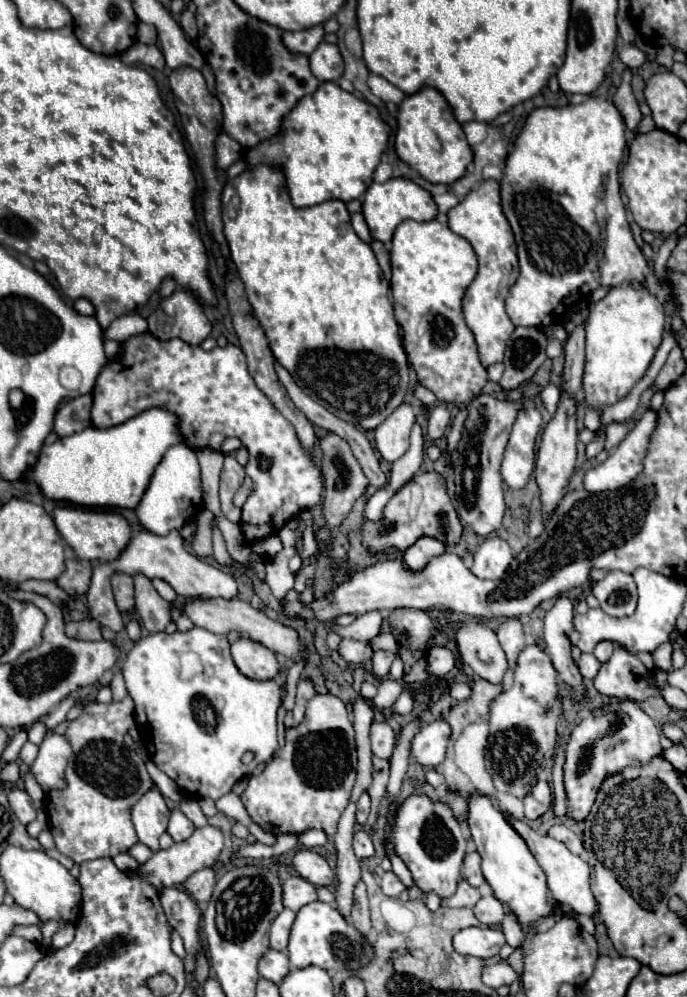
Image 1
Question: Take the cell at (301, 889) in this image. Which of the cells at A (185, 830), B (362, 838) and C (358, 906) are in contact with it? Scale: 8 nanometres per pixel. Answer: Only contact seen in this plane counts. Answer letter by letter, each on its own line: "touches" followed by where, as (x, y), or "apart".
A: apart
B: apart
C: apart

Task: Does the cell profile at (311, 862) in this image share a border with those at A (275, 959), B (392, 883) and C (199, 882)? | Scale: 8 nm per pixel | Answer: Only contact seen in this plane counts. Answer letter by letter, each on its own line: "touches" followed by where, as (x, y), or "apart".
A: apart
B: apart
C: apart

